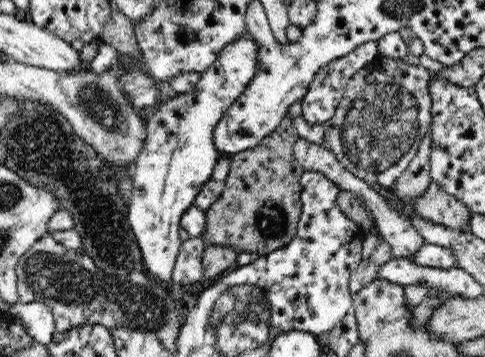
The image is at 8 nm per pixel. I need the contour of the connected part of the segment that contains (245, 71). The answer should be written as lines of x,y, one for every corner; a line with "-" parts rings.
247,35
234,43
226,44
216,61
205,72
200,73
200,80
193,91
168,99
158,107
146,123
148,126
146,145
132,171
134,189
132,189
132,203
128,207
128,218
138,247
142,251
144,271
147,275
152,275
156,281
166,284
168,288
173,284
172,273
183,242
178,234
181,228
180,219
188,207
194,203
197,191
200,191
212,173
212,168
219,156
219,151
214,146
214,129
256,75
256,52
256,44
248,39

